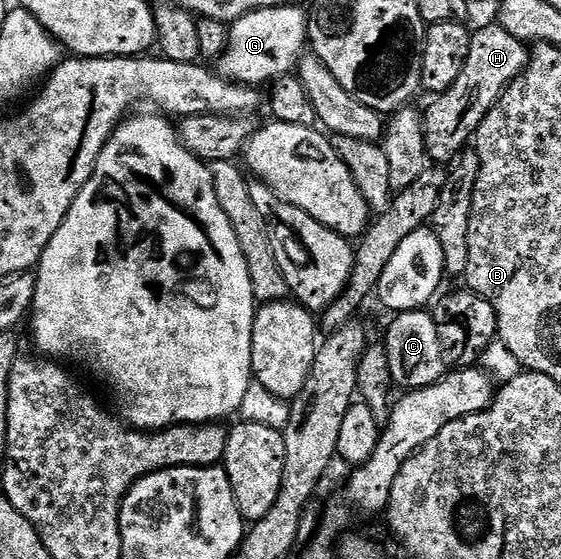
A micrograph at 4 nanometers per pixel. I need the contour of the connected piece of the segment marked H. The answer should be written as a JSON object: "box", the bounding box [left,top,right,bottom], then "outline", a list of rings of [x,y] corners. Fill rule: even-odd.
{"box":[424,23,530,163],"outline":[[[499,23],[485,25],[471,36],[471,47],[467,63],[459,73],[459,79],[446,93],[440,94],[437,101],[428,110],[424,110],[425,150],[433,163],[452,162],[474,140],[477,128],[483,119],[493,110],[497,100],[505,94],[505,86],[529,66],[530,50],[526,42],[511,35]]]}

